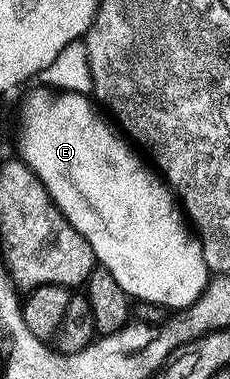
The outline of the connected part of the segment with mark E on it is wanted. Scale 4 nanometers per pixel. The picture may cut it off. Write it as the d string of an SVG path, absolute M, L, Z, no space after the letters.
M45 86L37 87L38 88L32 89L31 92L23 98L22 105L18 108L19 153L17 152L17 155L20 157L22 163L26 164L31 171L40 178L40 182L46 187L48 194L54 200L54 204L64 214L64 218L68 218L68 222L84 237L88 242L88 246L92 246L95 261L97 261L101 267L111 272L112 277L116 278L116 282L120 284L126 292L126 295L133 298L135 301L159 304L160 307L164 307L167 310L181 310L188 307L192 302L196 302L196 298L200 298L200 294L205 290L207 282L210 281L212 273L204 262L202 242L192 231L191 225L188 223L179 201L176 199L173 191L168 187L166 181L162 179L161 175L159 175L153 167L147 166L147 168L145 168L145 166L142 165L141 158L137 156L139 153L135 151L117 131L114 133L113 130L110 129L111 121L107 119L105 115L102 117L101 114L97 112L99 109L92 103L89 95L80 92L59 92Z

